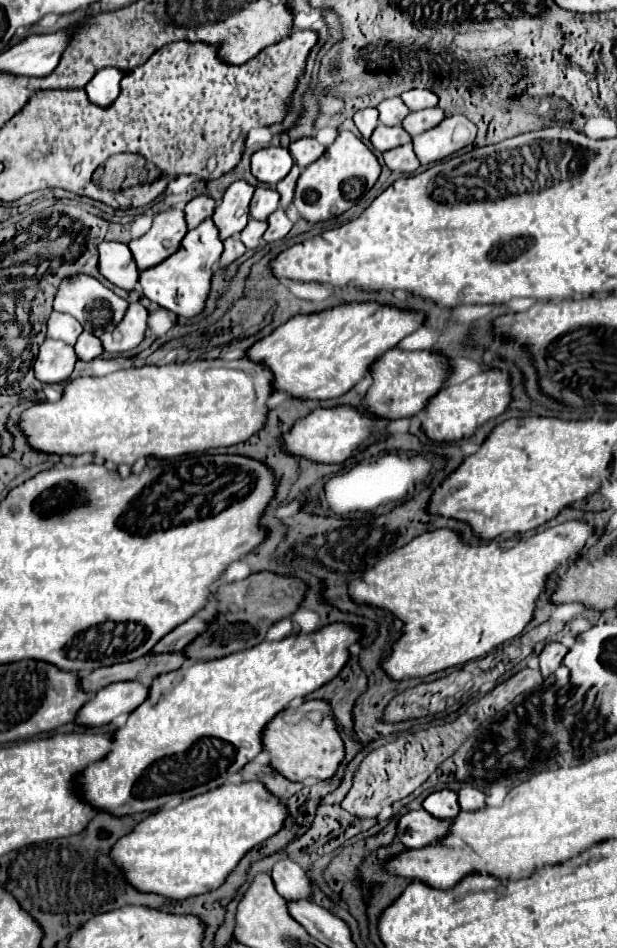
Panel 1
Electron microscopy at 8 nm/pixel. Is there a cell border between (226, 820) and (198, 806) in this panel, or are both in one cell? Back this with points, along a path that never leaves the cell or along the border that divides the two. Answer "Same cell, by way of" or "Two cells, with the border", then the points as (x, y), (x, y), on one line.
Same cell, by way of (215, 801), (200, 811)

